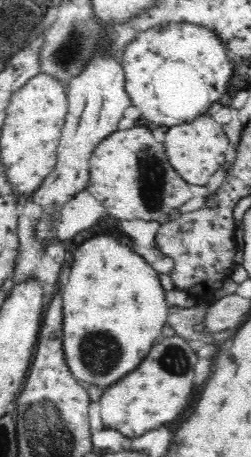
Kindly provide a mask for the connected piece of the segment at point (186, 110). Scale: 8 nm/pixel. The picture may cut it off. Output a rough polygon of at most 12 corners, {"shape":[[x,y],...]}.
{"shape":[[189,22],[120,54],[132,105],[167,127],[223,97],[233,57]]}

